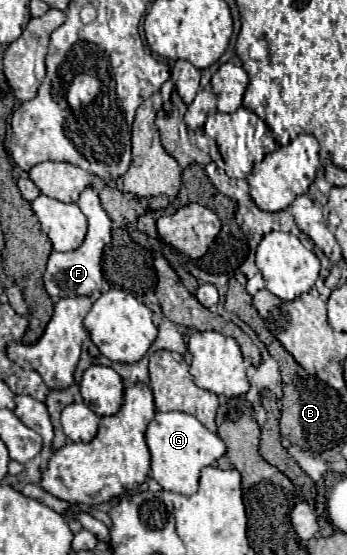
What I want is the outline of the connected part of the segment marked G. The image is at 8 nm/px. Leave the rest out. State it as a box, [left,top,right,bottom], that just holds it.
[146,411,226,495]

